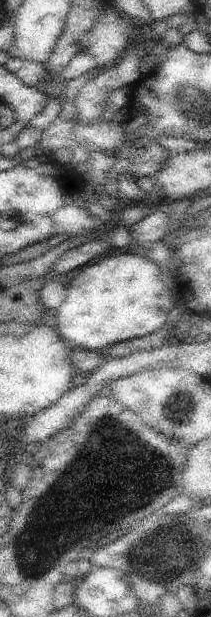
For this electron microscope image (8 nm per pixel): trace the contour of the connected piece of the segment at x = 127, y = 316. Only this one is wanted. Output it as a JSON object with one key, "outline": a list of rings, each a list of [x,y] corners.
{"outline":[[[127,253],[91,263],[66,287],[66,299],[51,323],[57,326],[61,338],[68,344],[95,352],[153,334],[167,326],[169,312],[177,304],[162,281],[164,270],[148,257]]]}

